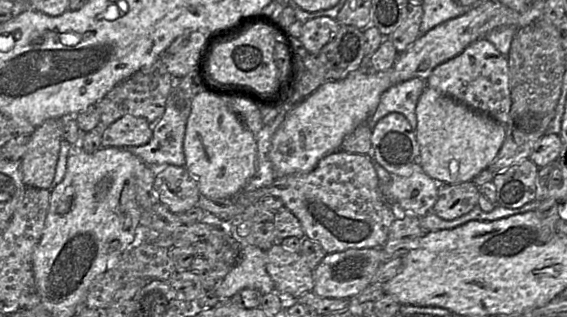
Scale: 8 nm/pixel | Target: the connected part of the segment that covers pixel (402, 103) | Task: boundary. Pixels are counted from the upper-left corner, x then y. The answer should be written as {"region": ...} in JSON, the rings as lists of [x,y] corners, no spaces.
{"region":[[[415,77],[387,89],[380,97],[375,113],[367,121],[369,127],[373,129],[380,119],[397,112],[407,118],[415,134],[416,105],[426,87],[426,81]]]}

